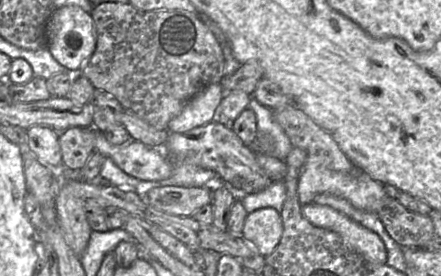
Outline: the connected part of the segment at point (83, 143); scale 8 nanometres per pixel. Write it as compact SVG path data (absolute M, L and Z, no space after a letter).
M72 126L57 132L62 165L80 170L94 149L93 128Z

